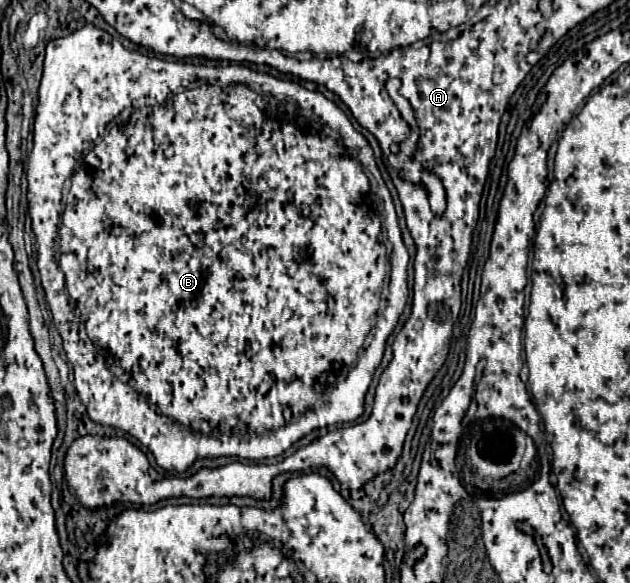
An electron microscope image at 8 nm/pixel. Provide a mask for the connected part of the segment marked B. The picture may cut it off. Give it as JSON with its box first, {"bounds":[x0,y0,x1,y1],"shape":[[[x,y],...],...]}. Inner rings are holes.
{"bounds":[26,24,410,472],"shape":[[[86,24],[86,26],[84,26],[84,28],[80,28],[80,30],[76,30],[76,32],[72,32],[72,34],[68,34],[68,36],[64,36],[64,38],[56,38],[56,40],[50,40],[50,44],[48,44],[48,46],[46,46],[46,60],[44,60],[44,74],[42,74],[42,82],[40,82],[40,100],[38,100],[38,108],[36,108],[36,120],[34,120],[34,130],[33,130],[33,146],[32,146],[32,154],[30,154],[30,158],[28,158],[28,160],[27,160],[27,163],[26,163],[26,178],[27,178],[27,180],[28,180],[28,189],[27,189],[27,200],[28,200],[28,210],[30,210],[30,218],[32,218],[32,232],[34,232],[34,236],[35,236],[35,241],[36,241],[36,250],[38,250],[38,270],[40,270],[40,278],[42,278],[42,288],[44,288],[44,292],[46,292],[46,302],[48,302],[48,306],[50,306],[50,312],[52,312],[52,318],[54,318],[54,324],[56,324],[56,328],[58,328],[58,332],[60,332],[60,336],[62,336],[62,340],[64,340],[64,350],[66,350],[66,356],[68,356],[68,362],[70,362],[70,366],[72,366],[72,368],[74,368],[74,386],[76,386],[76,392],[78,392],[78,396],[80,396],[80,400],[82,400],[82,404],[84,404],[84,406],[86,406],[86,410],[88,410],[88,416],[90,416],[90,418],[92,418],[92,420],[94,420],[94,422],[96,422],[96,424],[102,424],[102,426],[112,426],[112,428],[116,428],[116,430],[122,430],[122,432],[128,432],[128,434],[130,434],[130,436],[134,436],[134,438],[138,438],[138,440],[140,440],[140,442],[142,442],[142,444],[144,444],[144,446],[146,446],[146,448],[150,448],[150,452],[152,452],[152,454],[154,454],[154,458],[156,458],[156,464],[158,464],[158,466],[162,466],[162,468],[166,468],[166,470],[174,470],[174,472],[186,472],[186,470],[188,470],[188,468],[190,468],[190,466],[192,466],[192,464],[194,464],[194,462],[196,462],[196,460],[198,460],[198,458],[218,458],[218,456],[240,456],[240,458],[252,458],[252,460],[260,460],[260,458],[272,458],[272,456],[278,456],[278,454],[282,454],[282,452],[286,452],[286,450],[288,450],[288,448],[290,448],[290,446],[292,446],[292,444],[294,444],[294,442],[296,442],[296,440],[300,440],[300,438],[302,438],[302,436],[306,436],[306,434],[310,434],[310,432],[312,432],[312,430],[316,430],[316,428],[322,428],[322,427],[327,427],[327,426],[329,426],[329,425],[334,425],[334,424],[342,424],[342,422],[354,422],[354,420],[356,420],[356,418],[360,418],[360,416],[362,416],[362,414],[364,414],[364,396],[366,396],[366,392],[368,392],[368,388],[370,388],[370,384],[372,384],[372,374],[374,374],[374,370],[376,370],[376,368],[378,368],[378,366],[380,366],[380,362],[382,362],[382,356],[384,356],[384,348],[386,348],[386,340],[388,340],[388,336],[390,336],[390,334],[392,334],[392,330],[394,330],[394,326],[396,326],[396,322],[398,322],[398,318],[400,318],[400,312],[402,312],[402,310],[404,310],[404,306],[406,306],[406,300],[408,300],[408,295],[409,295],[409,290],[408,290],[408,276],[406,276],[406,268],[408,268],[408,263],[409,263],[409,259],[410,259],[410,257],[409,257],[409,253],[408,253],[408,250],[406,250],[406,246],[404,246],[404,242],[403,242],[403,239],[402,239],[402,234],[401,234],[401,229],[400,229],[400,227],[399,227],[399,222],[398,222],[398,216],[397,216],[397,214],[396,214],[396,210],[394,210],[394,204],[392,204],[392,196],[390,196],[390,190],[388,190],[388,188],[386,188],[386,184],[384,184],[384,180],[382,180],[382,176],[380,176],[380,170],[378,170],[378,166],[376,166],[376,160],[374,160],[374,152],[372,152],[372,148],[370,148],[370,144],[368,144],[368,140],[366,140],[366,138],[364,138],[364,136],[360,136],[360,132],[356,132],[356,130],[354,130],[354,126],[352,126],[352,122],[350,122],[350,120],[348,120],[348,118],[346,118],[346,114],[344,114],[344,112],[342,112],[342,110],[340,110],[340,108],[338,108],[338,106],[336,106],[336,104],[334,104],[334,102],[332,102],[332,100],[328,100],[328,98],[324,98],[324,96],[322,96],[322,94],[320,94],[320,92],[316,92],[316,90],[306,90],[306,88],[304,88],[304,86],[300,86],[300,84],[296,84],[296,82],[292,82],[292,80],[278,80],[278,78],[274,78],[274,76],[270,76],[270,74],[260,74],[260,72],[254,72],[254,70],[251,70],[251,69],[250,69],[250,68],[247,68],[247,67],[246,67],[246,66],[244,66],[244,65],[242,65],[242,64],[229,64],[229,65],[227,65],[227,66],[224,66],[224,67],[222,67],[222,66],[220,66],[220,67],[214,67],[214,66],[206,66],[206,65],[202,65],[202,64],[201,64],[201,65],[200,65],[200,64],[198,64],[198,65],[195,65],[195,64],[193,64],[193,63],[186,63],[186,62],[182,62],[182,61],[174,61],[174,60],[162,60],[162,58],[156,58],[156,56],[146,56],[146,54],[140,54],[140,52],[136,52],[136,50],[126,50],[126,48],[124,48],[124,46],[122,46],[122,44],[120,44],[120,42],[118,42],[118,40],[116,40],[116,38],[114,38],[114,36],[110,36],[110,34],[108,34],[108,32],[106,32],[106,30],[100,30],[100,28],[96,28],[96,26],[94,26],[94,24]],[[282,88],[286,88],[286,94],[282,94],[282,92],[280,92],[280,90],[282,90]],[[354,150],[358,150],[358,154],[360,154],[360,160],[362,160],[362,164],[364,164],[364,166],[368,166],[368,170],[370,170],[370,176],[372,176],[372,184],[374,184],[374,192],[376,192],[376,194],[378,194],[378,198],[380,198],[380,206],[382,206],[382,220],[380,220],[380,212],[378,212],[378,204],[374,204],[374,198],[372,198],[372,184],[370,184],[370,180],[368,180],[368,176],[366,176],[366,172],[364,172],[364,168],[362,168],[362,164],[360,164],[360,160],[358,160],[358,156],[356,156],[356,154],[354,154]],[[68,178],[70,178],[70,190],[68,190],[68,196],[66,196],[66,202],[64,202],[64,212],[62,212],[62,202],[60,202],[60,198],[62,198],[62,186],[64,186],[64,182],[66,182],[66,180],[68,180]],[[258,192],[266,192],[266,194],[268,194],[268,210],[270,210],[270,214],[272,214],[272,212],[274,212],[274,214],[272,214],[272,216],[270,216],[270,214],[266,214],[266,210],[258,210],[258,206],[254,206],[254,202],[258,202],[258,198],[254,198],[254,196],[260,196],[260,194],[258,194]],[[382,221],[383,221],[383,225],[384,225],[384,226],[385,226],[385,227],[386,227],[386,230],[387,230],[387,236],[388,236],[388,240],[389,240],[389,242],[392,242],[392,246],[394,246],[394,250],[392,250],[392,253],[391,253],[391,256],[390,256],[390,258],[388,258],[388,250],[386,250],[386,244],[384,244],[384,242],[382,242],[382,224],[380,224],[380,222],[382,222]],[[58,232],[60,232],[60,256],[58,256],[58,258],[56,258],[56,240],[58,240]],[[388,262],[390,262],[390,264],[391,264],[391,273],[390,273],[390,286],[389,286],[389,292],[390,292],[390,293],[389,293],[389,295],[388,295],[388,297],[387,297],[387,300],[388,300],[388,304],[386,304],[386,310],[382,310],[382,314],[378,314],[378,308],[380,308],[380,300],[382,300],[382,286],[384,286],[384,280],[386,280],[386,272],[388,272],[388,270],[386,270],[386,264],[388,264]],[[80,326],[84,326],[84,334],[86,334],[86,336],[84,336],[84,338],[82,338],[82,336],[80,336]],[[150,362],[162,362],[162,364],[160,364],[160,368],[162,368],[162,370],[160,370],[160,374],[156,374],[156,370],[154,370],[154,372],[152,372],[152,370],[146,370],[146,366],[150,366]],[[350,378],[354,378],[354,394],[346,394],[346,392],[350,392],[350,390],[352,390],[352,388],[348,388],[348,384],[346,384],[346,382],[350,382]]]}

